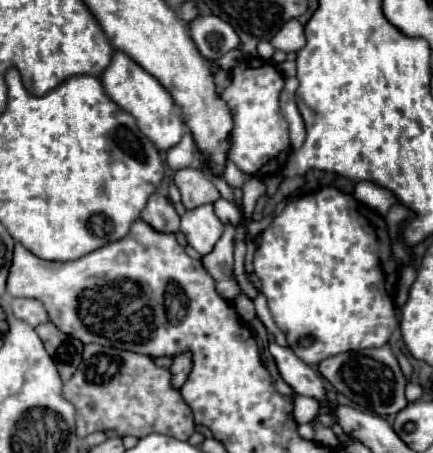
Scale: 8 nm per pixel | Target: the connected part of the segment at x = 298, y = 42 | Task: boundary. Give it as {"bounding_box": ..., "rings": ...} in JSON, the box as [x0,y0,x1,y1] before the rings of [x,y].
{"bounding_box":[271,19,305,53],"rings":[[[297,19],[287,21],[287,25],[283,25],[283,29],[279,29],[279,33],[271,39],[271,45],[279,51],[285,51],[285,53],[303,49],[305,47],[303,25]]]}

